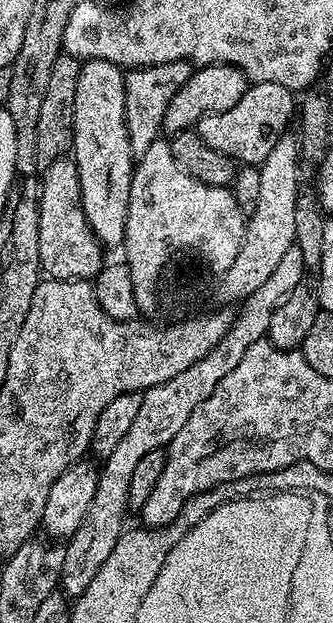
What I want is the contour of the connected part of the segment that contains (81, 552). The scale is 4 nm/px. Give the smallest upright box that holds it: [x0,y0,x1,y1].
[59,244,305,599]

